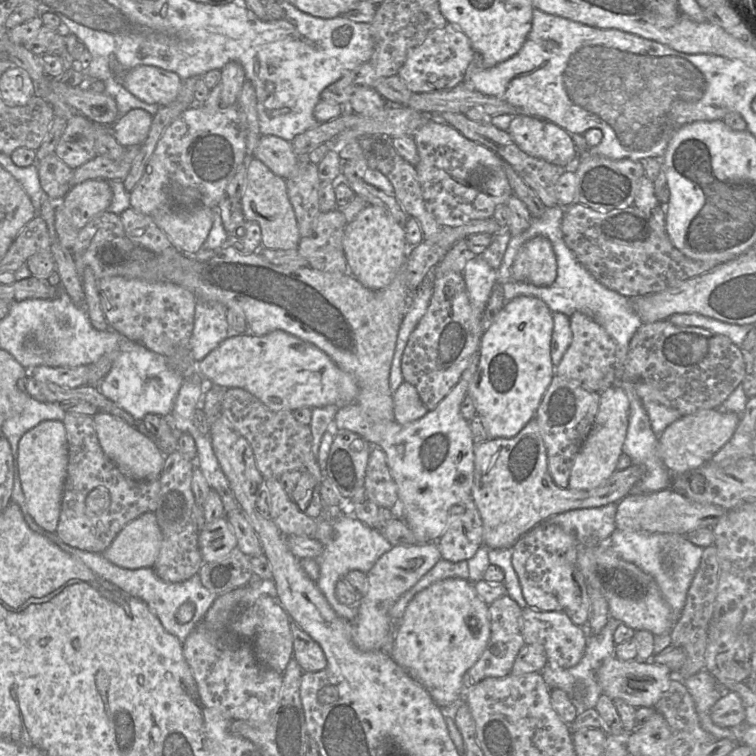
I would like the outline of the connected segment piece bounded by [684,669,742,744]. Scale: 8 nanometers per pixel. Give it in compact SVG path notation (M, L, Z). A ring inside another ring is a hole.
M700 670L684 680L684 685L691 694L703 728L715 739L730 739L737 744L741 741L741 725L720 727L711 718L711 709L724 691L716 680L706 671Z

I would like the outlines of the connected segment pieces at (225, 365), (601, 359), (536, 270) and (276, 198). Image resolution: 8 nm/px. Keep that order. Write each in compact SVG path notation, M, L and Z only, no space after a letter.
M281 330L264 336L244 333L227 338L203 359L196 362L195 371L209 385L246 390L273 411L294 411L298 408L319 408L328 405L341 408L354 404L359 394L355 378L339 368L325 352Z
M575 312L569 316L572 341L563 355L555 373L583 388L599 392L599 386L607 372L615 367L615 344L606 330L592 317Z
M536 236L519 250L512 266L512 279L537 286L550 286L557 277L557 261L551 242Z
M255 157L247 167L246 186L240 202L246 221L254 221L260 226L263 248L272 250L297 249L301 236L294 209L287 195L286 179L275 175Z

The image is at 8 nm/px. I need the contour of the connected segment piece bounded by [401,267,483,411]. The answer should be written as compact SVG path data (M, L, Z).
M436 267L433 270L431 274L431 285L432 285L432 296L429 302L429 305L427 307L427 310L419 323L417 324L414 331L411 333L407 345L404 349L404 352L402 354L401 358L401 372L403 375L403 379L405 382L410 383L413 385L422 402L424 405L428 408L429 411L433 410L437 407L437 405L440 403L440 401L453 389L453 387L458 383L462 373L466 370L468 367L473 355L477 354L479 350L480 345L480 338L482 335L482 329L481 329L481 322L479 317L473 312L471 305L469 303L468 294L466 290L466 285L464 278L462 276L462 273L456 273L454 271L448 271L448 272L437 272Z

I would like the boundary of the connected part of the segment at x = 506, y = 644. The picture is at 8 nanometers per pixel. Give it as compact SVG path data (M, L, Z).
M508 595L496 599L489 605L488 611L491 624L489 642L478 661L464 674L464 689L470 689L490 677L505 677L511 674L511 669L519 651L526 645L521 634L522 610Z

